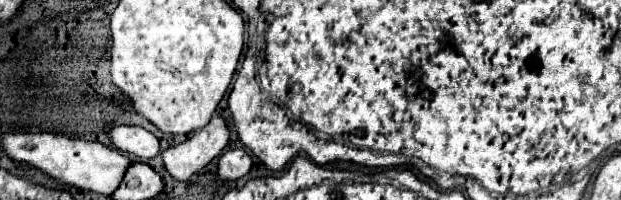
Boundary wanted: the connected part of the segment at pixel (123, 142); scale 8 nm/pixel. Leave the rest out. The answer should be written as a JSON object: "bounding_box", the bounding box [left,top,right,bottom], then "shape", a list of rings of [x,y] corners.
{"bounding_box":[110,126,160,160],"shape":[[[114,126],[110,128],[110,140],[116,150],[144,160],[150,160],[160,152],[158,138],[140,126]]]}

